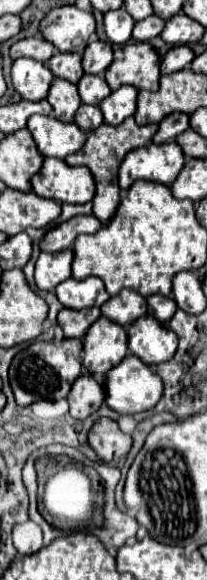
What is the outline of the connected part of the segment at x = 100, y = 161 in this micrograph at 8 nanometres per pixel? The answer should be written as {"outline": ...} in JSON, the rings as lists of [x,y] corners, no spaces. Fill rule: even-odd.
{"outline":[[[133,117],[125,119],[125,121],[123,121],[121,125],[117,125],[117,127],[111,127],[111,125],[103,123],[103,125],[97,127],[93,133],[89,133],[85,145],[83,145],[77,153],[65,157],[67,165],[85,165],[85,167],[89,167],[89,171],[93,173],[95,183],[97,183],[97,193],[95,193],[95,199],[93,199],[93,215],[95,215],[103,225],[109,223],[109,219],[115,215],[115,211],[117,211],[117,207],[119,207],[119,201],[121,201],[121,197],[119,197],[119,185],[117,185],[117,171],[119,171],[119,165],[121,165],[123,157],[125,157],[129,151],[151,143],[151,139],[153,139],[153,135],[157,133],[157,129],[159,129],[157,125],[143,125],[143,127],[141,127],[141,125],[135,123]]]}

